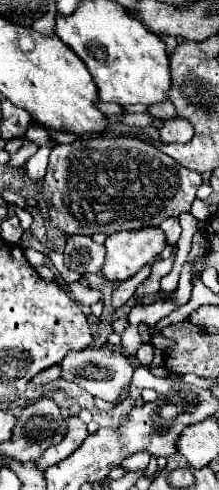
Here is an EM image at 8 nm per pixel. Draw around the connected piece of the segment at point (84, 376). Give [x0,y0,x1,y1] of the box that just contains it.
[62,324,142,402]

